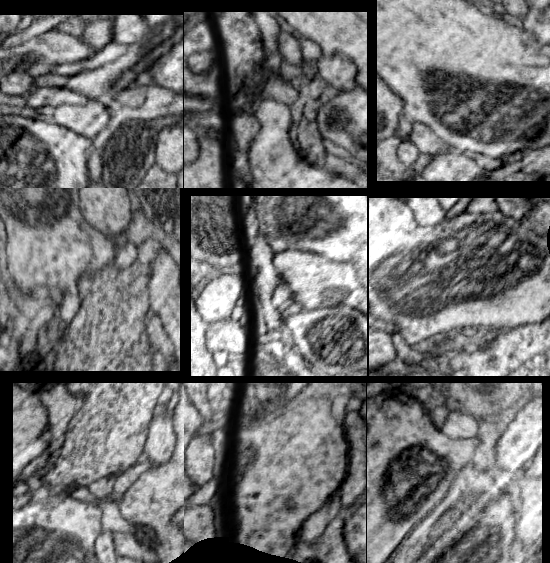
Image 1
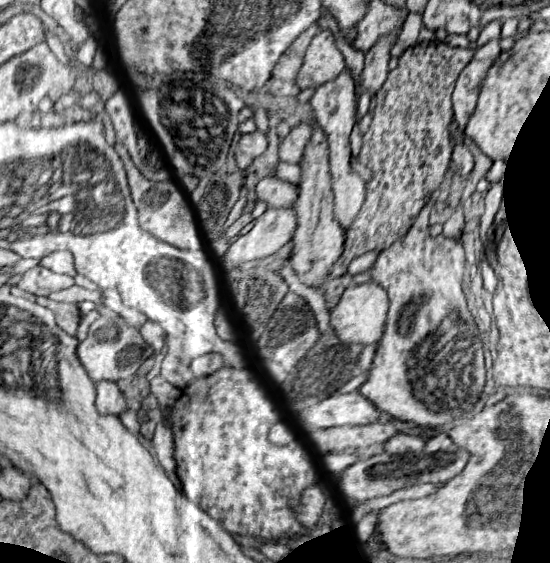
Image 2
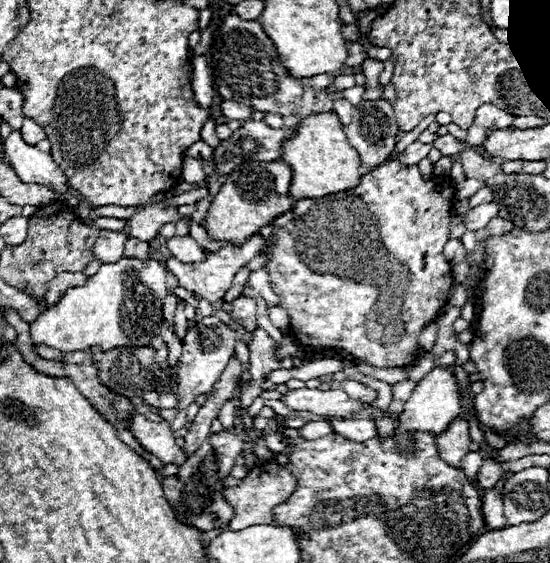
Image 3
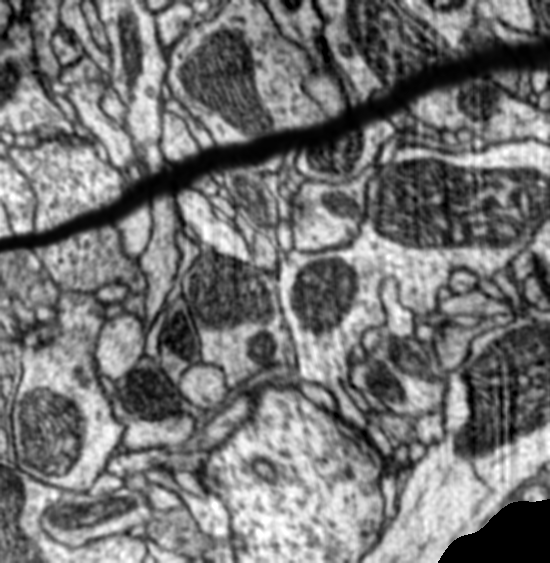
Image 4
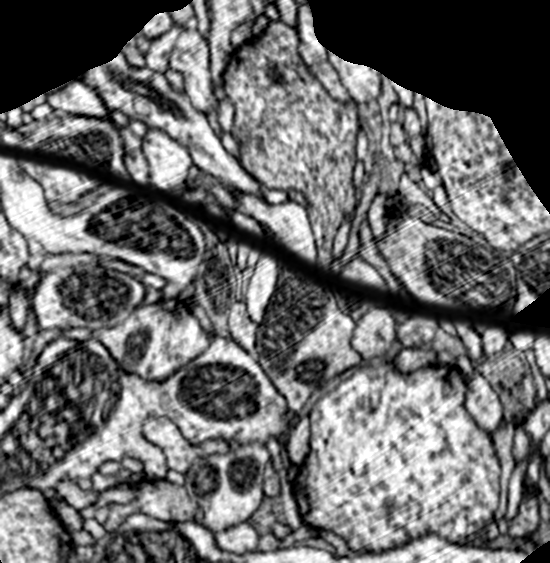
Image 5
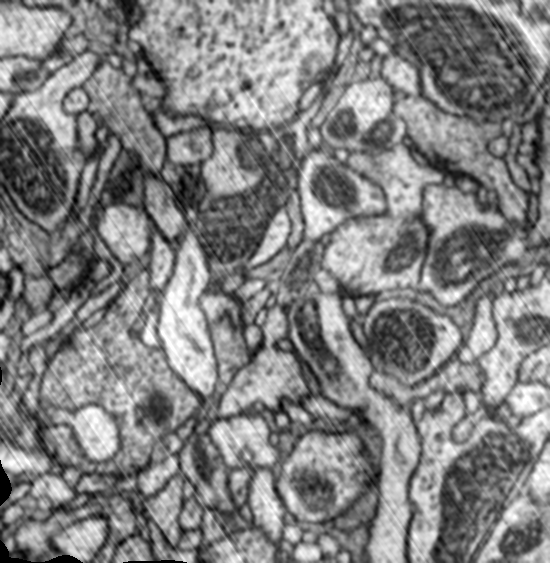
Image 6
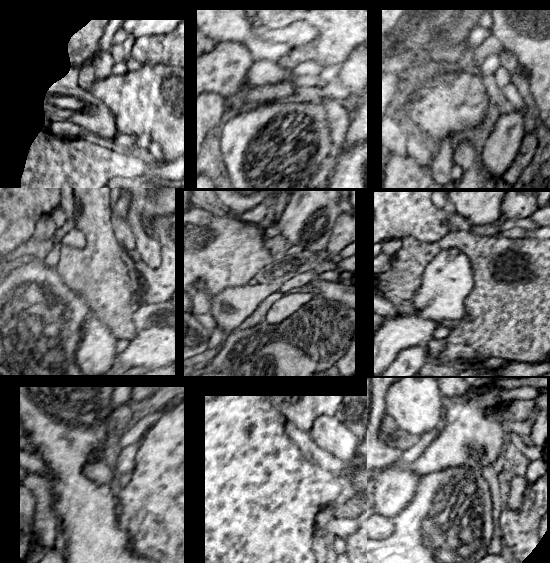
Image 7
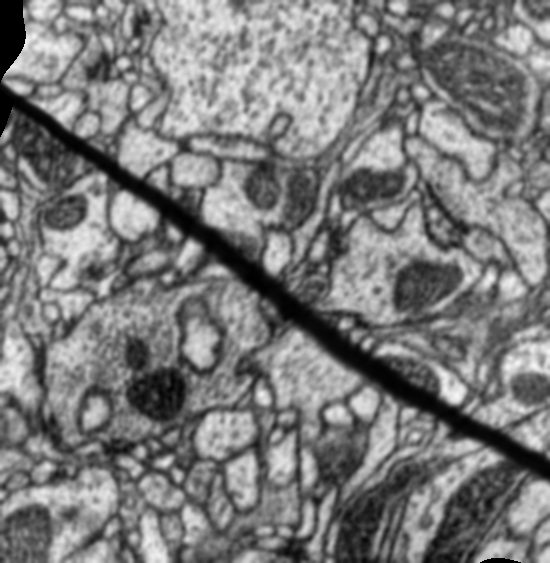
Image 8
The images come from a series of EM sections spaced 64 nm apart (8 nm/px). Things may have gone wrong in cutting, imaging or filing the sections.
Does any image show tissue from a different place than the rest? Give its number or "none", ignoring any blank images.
3

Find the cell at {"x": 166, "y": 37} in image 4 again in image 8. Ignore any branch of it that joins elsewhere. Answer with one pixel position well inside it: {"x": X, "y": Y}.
{"x": 242, "y": 471}

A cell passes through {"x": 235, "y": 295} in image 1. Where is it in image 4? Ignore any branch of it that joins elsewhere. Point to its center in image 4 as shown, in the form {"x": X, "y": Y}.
{"x": 194, "y": 207}

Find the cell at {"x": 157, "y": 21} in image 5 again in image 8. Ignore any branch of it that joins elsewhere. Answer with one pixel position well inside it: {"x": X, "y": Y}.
{"x": 172, "y": 528}

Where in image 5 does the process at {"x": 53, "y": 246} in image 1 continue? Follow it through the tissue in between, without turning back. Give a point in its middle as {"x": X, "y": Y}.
{"x": 440, "y": 267}

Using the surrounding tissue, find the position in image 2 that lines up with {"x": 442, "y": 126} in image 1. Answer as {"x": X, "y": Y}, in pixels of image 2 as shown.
{"x": 40, "y": 324}

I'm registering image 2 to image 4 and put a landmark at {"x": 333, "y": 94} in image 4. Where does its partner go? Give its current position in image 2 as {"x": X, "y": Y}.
{"x": 126, "y": 23}

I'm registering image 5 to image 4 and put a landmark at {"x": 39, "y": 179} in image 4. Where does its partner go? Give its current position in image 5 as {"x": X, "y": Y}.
{"x": 283, "y": 59}

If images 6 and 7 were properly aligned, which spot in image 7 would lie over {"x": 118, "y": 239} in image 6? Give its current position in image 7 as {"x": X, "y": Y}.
{"x": 418, "y": 399}

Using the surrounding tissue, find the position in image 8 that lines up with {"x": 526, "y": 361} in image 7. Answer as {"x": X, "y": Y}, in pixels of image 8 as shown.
{"x": 88, "y": 307}

